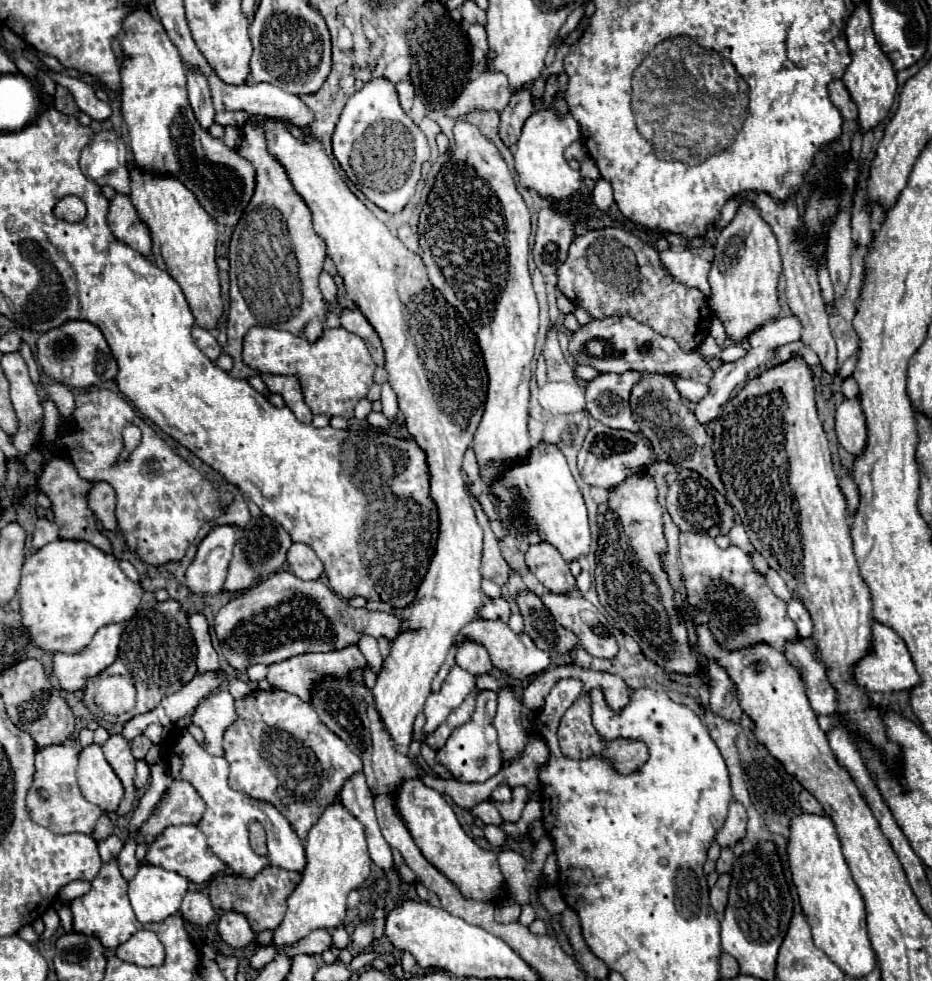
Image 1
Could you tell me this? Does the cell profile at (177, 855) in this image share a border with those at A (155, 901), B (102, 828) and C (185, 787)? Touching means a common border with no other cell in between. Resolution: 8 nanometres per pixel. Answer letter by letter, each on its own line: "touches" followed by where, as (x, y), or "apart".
A: touches (169, 870)
B: apart
C: touches (168, 827)

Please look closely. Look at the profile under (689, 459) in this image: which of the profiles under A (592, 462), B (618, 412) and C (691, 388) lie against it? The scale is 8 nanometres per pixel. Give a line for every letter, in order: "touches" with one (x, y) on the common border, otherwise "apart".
A: touches (650, 444)
B: touches (630, 404)
C: touches (679, 393)

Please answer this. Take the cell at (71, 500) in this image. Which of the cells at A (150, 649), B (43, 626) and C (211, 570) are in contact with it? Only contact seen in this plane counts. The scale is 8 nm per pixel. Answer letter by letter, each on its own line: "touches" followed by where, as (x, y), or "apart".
A: apart
B: touches (88, 542)
C: apart

